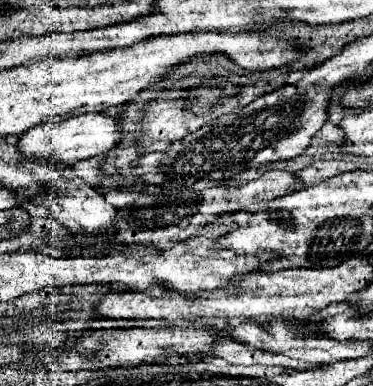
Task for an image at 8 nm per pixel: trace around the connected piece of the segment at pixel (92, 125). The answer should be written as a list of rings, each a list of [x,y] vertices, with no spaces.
[[[88,112],[88,114],[82,114],[82,116],[68,118],[64,122],[58,122],[58,124],[34,126],[32,130],[28,130],[20,136],[16,148],[20,150],[22,158],[32,158],[32,160],[54,158],[58,164],[72,166],[78,160],[108,154],[120,138],[122,136],[120,136],[120,128],[116,124],[116,118],[104,116],[104,114],[98,114],[98,112]]]

